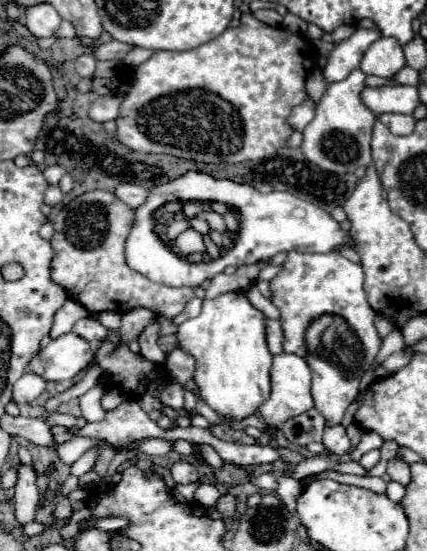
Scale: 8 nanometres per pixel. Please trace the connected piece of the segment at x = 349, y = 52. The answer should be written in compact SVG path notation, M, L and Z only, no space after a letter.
M375 25L371 29L355 29L351 37L335 43L335 47L329 51L327 65L323 67L323 79L327 83L343 81L353 69L359 67L361 55L379 37L381 37L381 29Z

